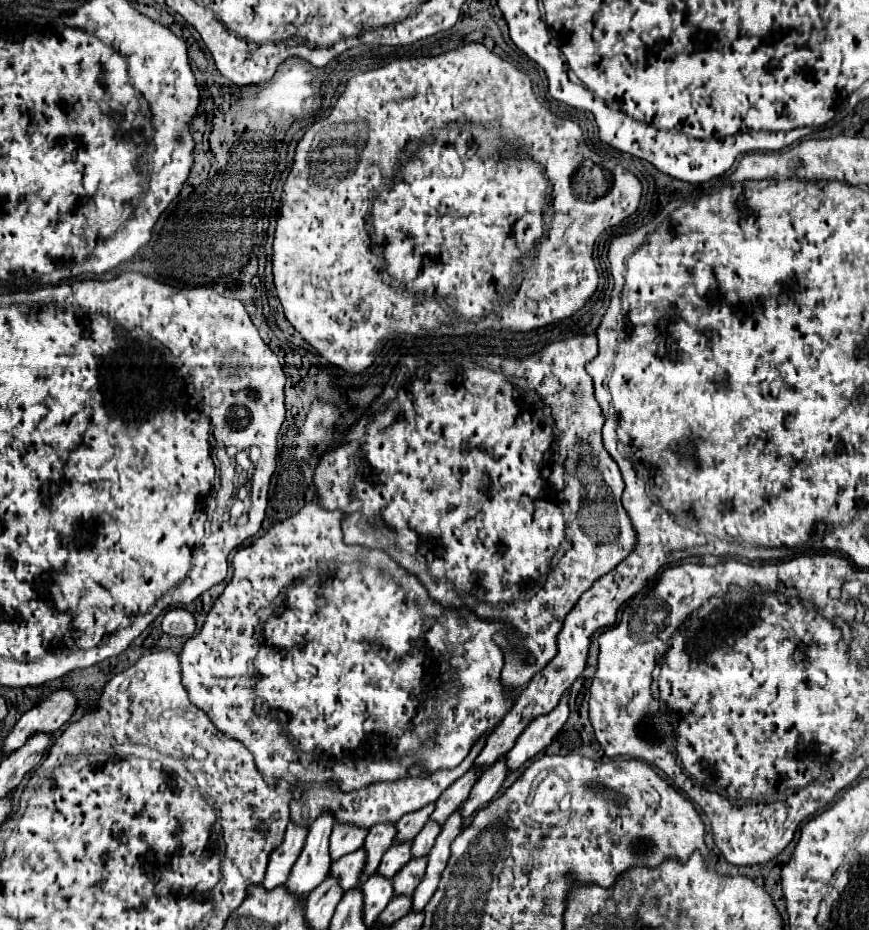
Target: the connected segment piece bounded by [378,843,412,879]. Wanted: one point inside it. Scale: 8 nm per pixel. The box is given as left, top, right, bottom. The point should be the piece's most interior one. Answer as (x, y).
(395, 858)

